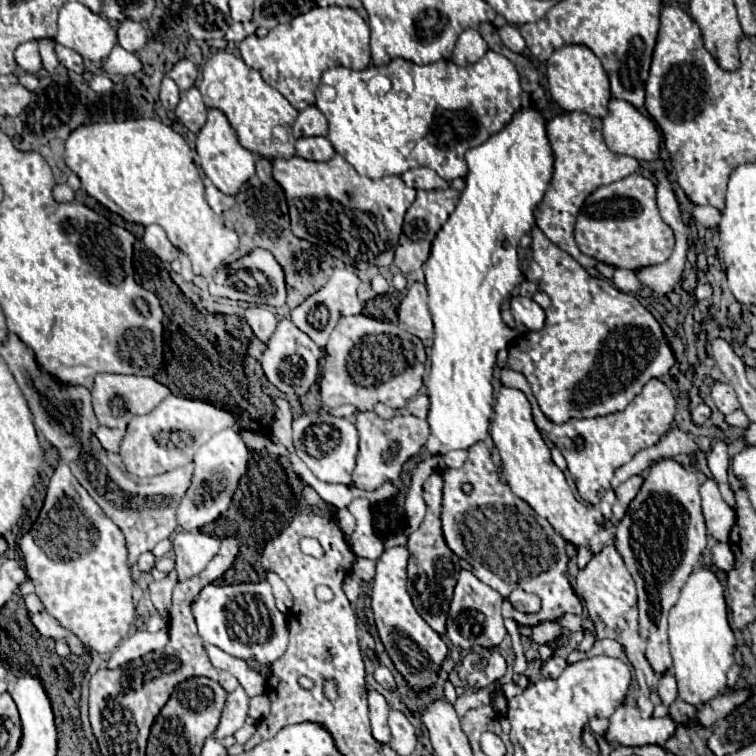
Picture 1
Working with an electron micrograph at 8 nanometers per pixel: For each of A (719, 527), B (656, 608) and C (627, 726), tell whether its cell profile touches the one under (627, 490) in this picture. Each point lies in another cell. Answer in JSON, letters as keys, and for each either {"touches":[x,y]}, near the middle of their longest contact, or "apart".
{"A":"apart","B":{"touches":[634,496]},"C":"apart"}

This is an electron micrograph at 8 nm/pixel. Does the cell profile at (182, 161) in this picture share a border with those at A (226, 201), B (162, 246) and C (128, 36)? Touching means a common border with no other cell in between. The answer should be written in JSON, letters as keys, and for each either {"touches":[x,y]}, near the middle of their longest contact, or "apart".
{"A":{"touches":[204,196]},"B":{"touches":[166,236]},"C":"apart"}

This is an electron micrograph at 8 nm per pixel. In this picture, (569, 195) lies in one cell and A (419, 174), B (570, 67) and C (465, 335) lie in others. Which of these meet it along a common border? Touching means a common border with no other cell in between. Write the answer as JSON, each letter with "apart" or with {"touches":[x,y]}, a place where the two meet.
{"A":"apart","B":{"touches":[582,112]},"C":{"touches":[552,171]}}

